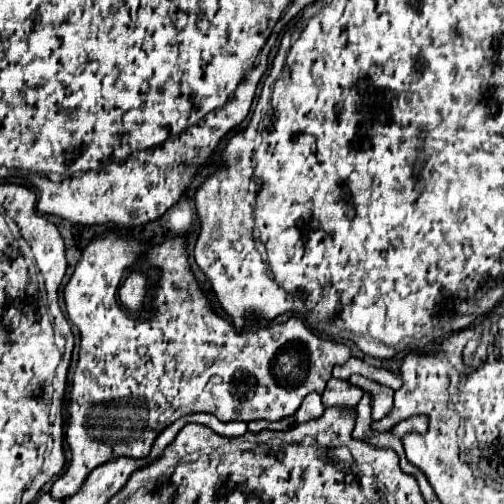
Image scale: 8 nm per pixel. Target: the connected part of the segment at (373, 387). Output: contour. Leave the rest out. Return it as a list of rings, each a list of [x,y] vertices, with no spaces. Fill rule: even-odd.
[[[352,375],[350,377],[354,385],[366,389],[372,393],[372,419],[382,419],[384,415],[388,415],[388,411],[392,411],[392,395],[394,389],[384,387],[380,383],[372,383],[372,379],[364,379],[362,375]]]

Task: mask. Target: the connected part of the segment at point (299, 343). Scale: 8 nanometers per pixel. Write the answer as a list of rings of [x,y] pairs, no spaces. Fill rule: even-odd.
[[[106,237],[106,239],[92,241],[82,251],[82,259],[76,265],[72,279],[64,287],[66,311],[70,321],[80,329],[82,341],[80,341],[80,359],[72,379],[70,421],[66,431],[66,439],[72,449],[72,459],[68,469],[56,479],[56,483],[50,489],[56,499],[68,497],[80,491],[88,473],[98,465],[106,463],[108,459],[112,459],[114,455],[146,457],[158,433],[188,413],[208,411],[208,413],[216,413],[220,421],[240,419],[246,423],[252,419],[278,421],[278,419],[290,417],[300,407],[300,403],[308,393],[324,391],[328,379],[332,377],[332,367],[336,363],[346,363],[350,359],[350,347],[346,343],[322,339],[314,335],[301,318],[294,316],[284,322],[282,333],[272,339],[274,345],[266,347],[258,341],[256,343],[246,341],[236,351],[234,361],[218,361],[220,355],[224,355],[220,347],[230,339],[238,339],[240,335],[234,331],[232,323],[220,319],[210,309],[204,293],[200,291],[196,279],[190,273],[186,257],[188,255],[186,255],[184,239],[172,239],[156,247],[144,247],[136,241]],[[142,253],[146,253],[152,265],[158,265],[162,269],[162,277],[158,283],[158,297],[154,297],[152,301],[152,309],[144,317],[134,317],[134,315],[126,315],[120,309],[116,299],[116,287],[120,285],[122,271],[126,267],[132,267],[134,259]],[[186,293],[192,293],[192,297],[198,295],[204,301],[186,301]],[[124,397],[136,397],[136,427],[110,427],[112,423],[110,423],[110,415],[106,415],[106,405],[112,405],[114,401],[120,401]]]

